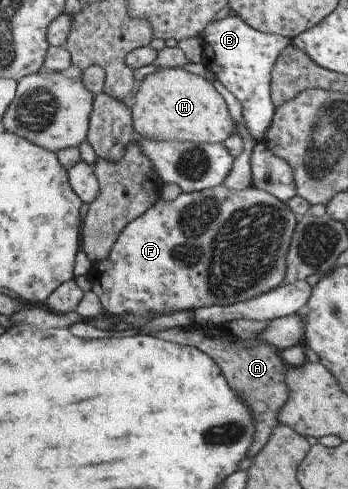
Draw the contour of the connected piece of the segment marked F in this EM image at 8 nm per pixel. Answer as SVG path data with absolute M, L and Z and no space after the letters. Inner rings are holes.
M253 184L241 191L235 191L220 185L213 189L204 189L203 191L182 192L171 201L164 201L162 199L162 202L157 202L142 214L141 217L138 217L126 226L113 246L110 256L104 262L92 265L87 276L92 283L91 288L100 297L106 313L120 318L128 314L128 312L136 316L136 318L140 318L140 316L162 316L162 314L172 314L172 312L180 312L180 310L186 309L196 312L198 309L214 305L227 307L228 305L234 305L262 296L284 284L288 268L287 260L289 257L290 241L292 240L296 224L294 214L290 212L290 206L288 206L286 201L265 190L260 190Z

